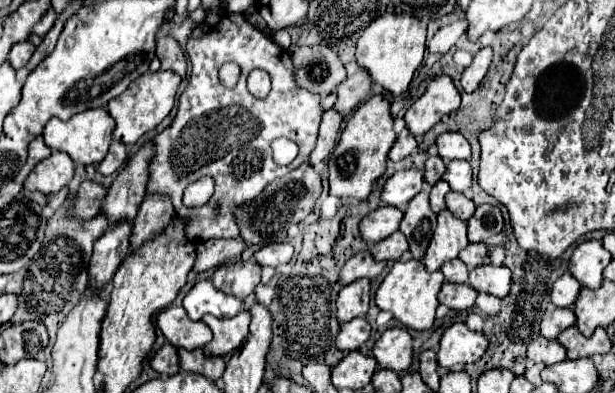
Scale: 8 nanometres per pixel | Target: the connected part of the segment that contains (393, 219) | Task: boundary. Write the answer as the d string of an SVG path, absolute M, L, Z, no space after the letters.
M381 205L379 209L369 213L361 221L361 225L359 225L361 227L361 237L367 243L377 243L377 241L385 239L387 235L395 233L401 219L403 219L403 211L401 209L389 207L389 205Z

